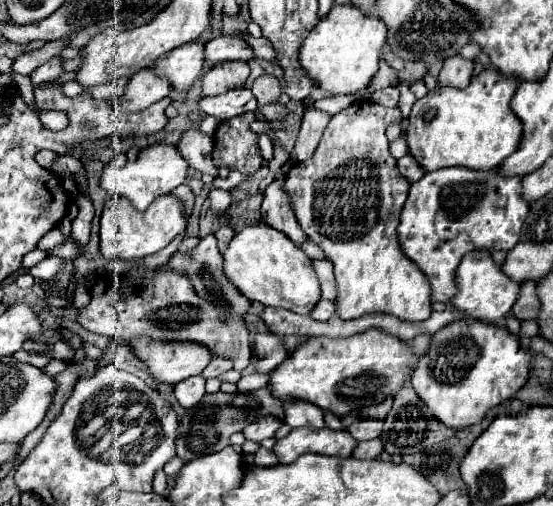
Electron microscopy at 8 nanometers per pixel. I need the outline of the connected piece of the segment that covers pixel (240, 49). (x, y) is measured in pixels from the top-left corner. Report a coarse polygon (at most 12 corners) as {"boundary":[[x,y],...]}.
{"boundary":[[220,35],[204,47],[206,63],[250,61],[240,35]]}

